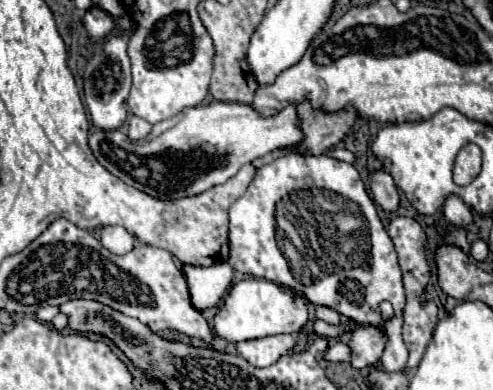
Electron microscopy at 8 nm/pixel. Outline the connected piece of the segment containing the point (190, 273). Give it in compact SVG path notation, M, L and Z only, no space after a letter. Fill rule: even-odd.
M214 263L210 267L184 265L182 271L188 281L192 303L200 311L214 307L222 299L234 273L234 269L228 263Z

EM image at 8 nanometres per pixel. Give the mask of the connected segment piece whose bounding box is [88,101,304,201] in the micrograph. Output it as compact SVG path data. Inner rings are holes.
M214 101L208 105L188 107L182 113L154 125L146 141L130 141L120 131L94 131L88 141L98 163L130 187L152 195L154 199L182 199L208 191L214 185L234 177L244 163L300 141L300 117L290 103L276 115L264 117L244 103ZM176 177L176 191L174 191Z

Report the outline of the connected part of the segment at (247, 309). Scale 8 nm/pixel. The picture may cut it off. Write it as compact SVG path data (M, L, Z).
M242 279L234 283L224 297L222 309L214 317L214 331L230 343L260 339L278 333L298 333L308 321L306 299L288 287L274 285L264 279Z

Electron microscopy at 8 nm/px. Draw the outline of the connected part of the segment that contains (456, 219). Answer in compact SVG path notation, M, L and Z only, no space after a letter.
M452 195L452 197L446 199L446 203L444 203L444 215L456 227L466 227L466 225L470 225L474 221L470 207L460 197L456 197L456 195Z

